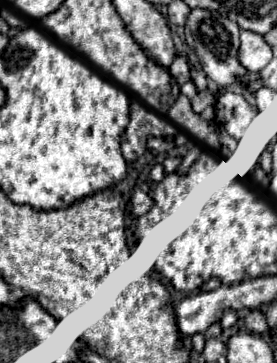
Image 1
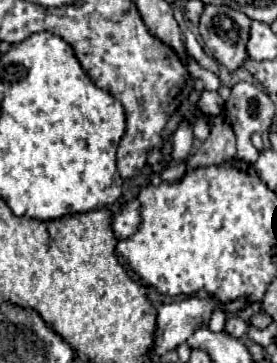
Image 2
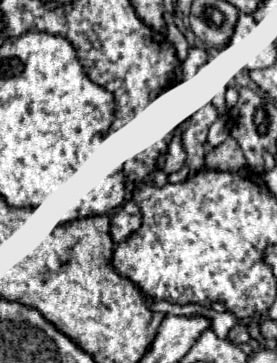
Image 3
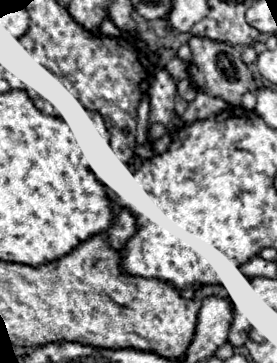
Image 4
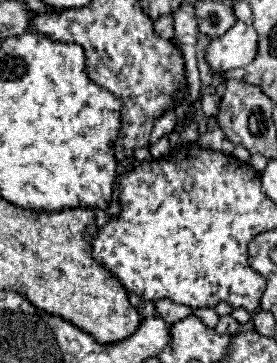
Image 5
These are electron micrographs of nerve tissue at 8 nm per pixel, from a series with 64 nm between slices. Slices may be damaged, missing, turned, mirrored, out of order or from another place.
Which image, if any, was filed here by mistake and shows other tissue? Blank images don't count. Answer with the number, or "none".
none

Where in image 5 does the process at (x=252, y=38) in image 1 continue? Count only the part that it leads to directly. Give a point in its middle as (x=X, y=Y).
(x=237, y=47)

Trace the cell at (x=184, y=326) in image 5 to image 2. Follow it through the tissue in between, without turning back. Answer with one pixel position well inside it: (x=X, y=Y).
(x=230, y=359)

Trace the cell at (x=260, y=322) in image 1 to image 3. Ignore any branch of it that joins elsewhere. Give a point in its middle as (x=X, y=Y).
(x=238, y=335)

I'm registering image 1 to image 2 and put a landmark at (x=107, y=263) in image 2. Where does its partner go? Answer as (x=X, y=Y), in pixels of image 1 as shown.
(x=111, y=245)

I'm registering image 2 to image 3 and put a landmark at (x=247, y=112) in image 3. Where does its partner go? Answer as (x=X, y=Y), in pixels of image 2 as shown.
(x=239, y=104)

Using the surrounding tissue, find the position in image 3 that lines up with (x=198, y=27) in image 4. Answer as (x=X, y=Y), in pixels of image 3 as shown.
(x=251, y=77)

